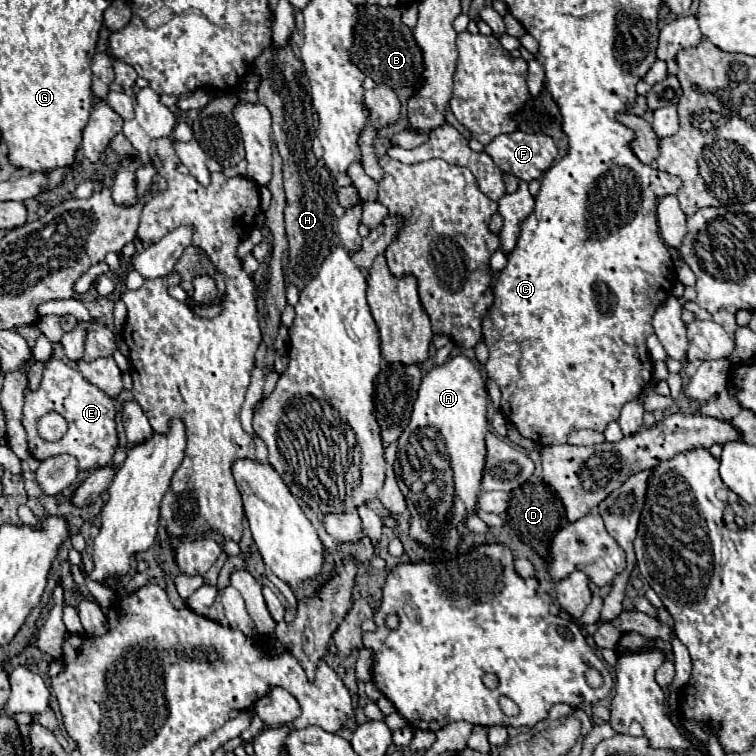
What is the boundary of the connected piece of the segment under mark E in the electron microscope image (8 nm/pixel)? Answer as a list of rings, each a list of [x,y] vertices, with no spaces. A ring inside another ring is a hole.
[[[51,357],[45,363],[43,369],[43,379],[39,383],[37,391],[25,391],[25,407],[23,407],[23,419],[21,419],[25,431],[27,431],[27,441],[29,441],[29,451],[35,459],[45,461],[55,455],[73,455],[77,459],[79,471],[89,471],[95,467],[105,467],[113,459],[113,453],[117,449],[117,433],[115,433],[115,405],[109,395],[105,395],[99,387],[89,383],[77,369],[69,367],[61,359]],[[47,413],[59,413],[69,429],[59,441],[45,441],[39,435],[39,419]]]

